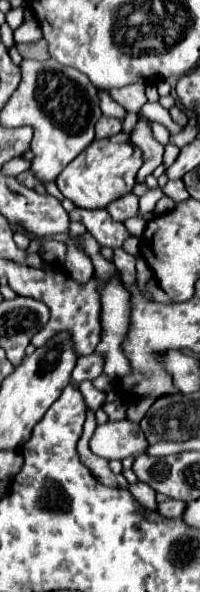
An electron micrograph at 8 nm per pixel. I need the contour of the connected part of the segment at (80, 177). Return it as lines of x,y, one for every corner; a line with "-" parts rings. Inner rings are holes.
115,134
111,138
93,140
89,148
79,154
61,174
57,180
57,188
63,192
65,198
69,198
77,208
85,210
97,210
105,208
119,196
133,190
137,182
137,172
143,166
143,152
131,144
127,134

